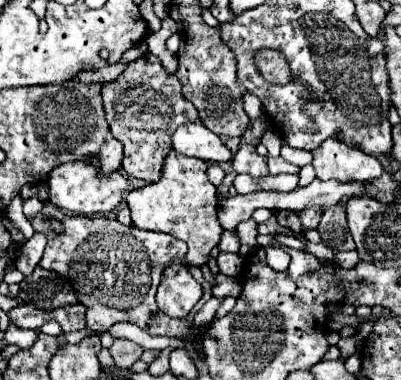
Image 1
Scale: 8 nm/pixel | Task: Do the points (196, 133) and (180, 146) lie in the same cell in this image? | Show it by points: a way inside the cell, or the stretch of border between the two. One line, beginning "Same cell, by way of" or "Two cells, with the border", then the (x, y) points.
Same cell, by way of (189, 140)

